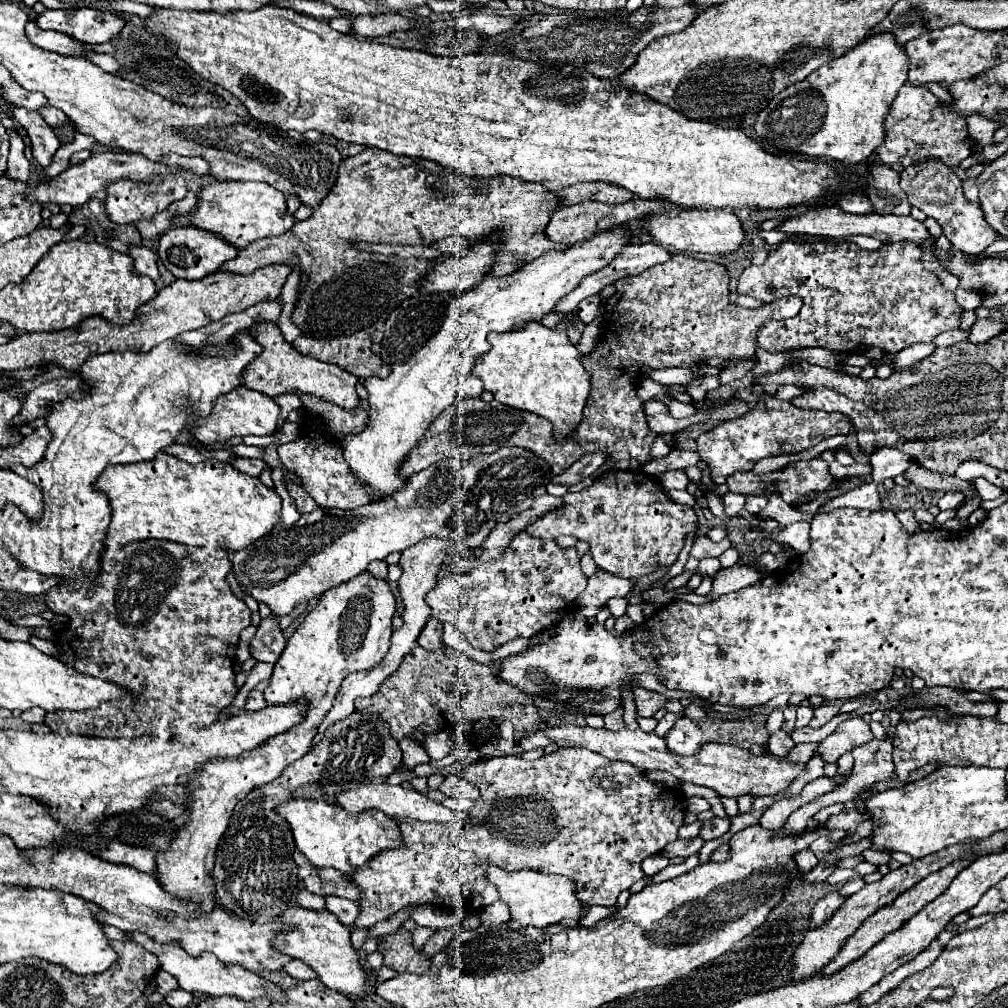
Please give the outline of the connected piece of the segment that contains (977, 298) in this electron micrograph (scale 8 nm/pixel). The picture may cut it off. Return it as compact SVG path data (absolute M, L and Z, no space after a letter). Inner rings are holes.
M958 288L955 294L956 302L958 302L964 310L974 310L974 308L978 308L978 306L982 304L982 294L976 292L976 290L962 290L962 288Z

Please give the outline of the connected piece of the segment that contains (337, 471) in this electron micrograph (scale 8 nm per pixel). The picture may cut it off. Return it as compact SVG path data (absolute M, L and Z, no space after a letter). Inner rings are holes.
M300 396L300 400L304 402L304 416L314 416L314 418L304 418L300 424L300 438L296 442L290 444L282 444L278 448L278 456L284 464L284 468L288 472L292 472L298 480L300 486L322 506L322 508L340 508L340 510L352 510L358 506L364 506L366 502L370 502L370 496L366 496L366 492L362 492L362 488L358 488L358 480L354 480L354 476L350 476L350 468L346 464L346 460L342 460L342 444L340 438L344 434L358 434L364 428L366 422L366 412L360 408L358 412L342 412L342 408L338 408L336 404L326 404L322 400L314 400L312 396Z

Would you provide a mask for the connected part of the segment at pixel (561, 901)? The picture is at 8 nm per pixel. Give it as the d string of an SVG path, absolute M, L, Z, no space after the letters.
M488 866L488 880L498 888L500 900L510 908L512 920L516 920L520 926L544 928L550 924L558 924L564 918L576 920L580 916L582 902L576 900L574 884L566 880L564 876L540 874L540 872L530 872L530 870L506 872L498 866Z

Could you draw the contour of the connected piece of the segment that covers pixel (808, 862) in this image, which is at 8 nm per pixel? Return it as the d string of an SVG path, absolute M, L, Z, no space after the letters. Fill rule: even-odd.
M798 852L798 854L796 854L796 864L798 864L800 872L804 872L804 870L810 870L810 868L814 868L814 866L818 864L818 858L816 858L814 854Z

